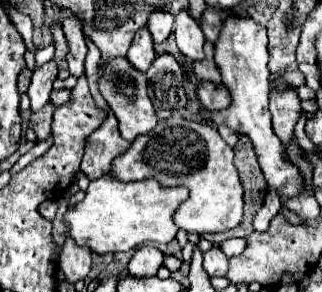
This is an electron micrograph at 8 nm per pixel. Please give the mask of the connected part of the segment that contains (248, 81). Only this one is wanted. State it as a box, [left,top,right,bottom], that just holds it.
[212,17,304,201]

